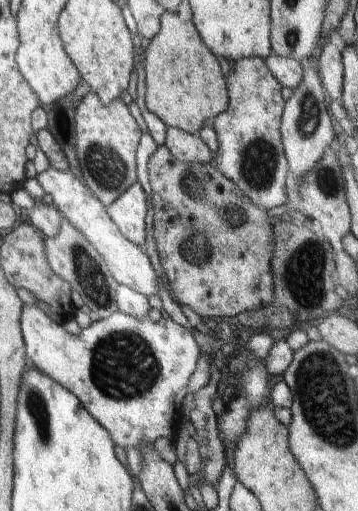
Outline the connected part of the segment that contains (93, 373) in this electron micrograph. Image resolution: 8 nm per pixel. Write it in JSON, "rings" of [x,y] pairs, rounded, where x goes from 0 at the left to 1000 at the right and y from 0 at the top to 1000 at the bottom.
{"rings":[[[64,595],[56,638],[81,710],[196,763],[251,814],[302,843],[324,873],[346,881],[391,881],[402,869],[430,869],[441,857],[483,861],[494,855],[511,820],[506,793],[528,769],[531,738],[561,701],[559,681],[531,646],[475,622],[433,630],[416,618],[374,622],[330,607],[302,622],[257,630],[221,656],[209,656],[151,630],[106,599],[78,595]]]}

